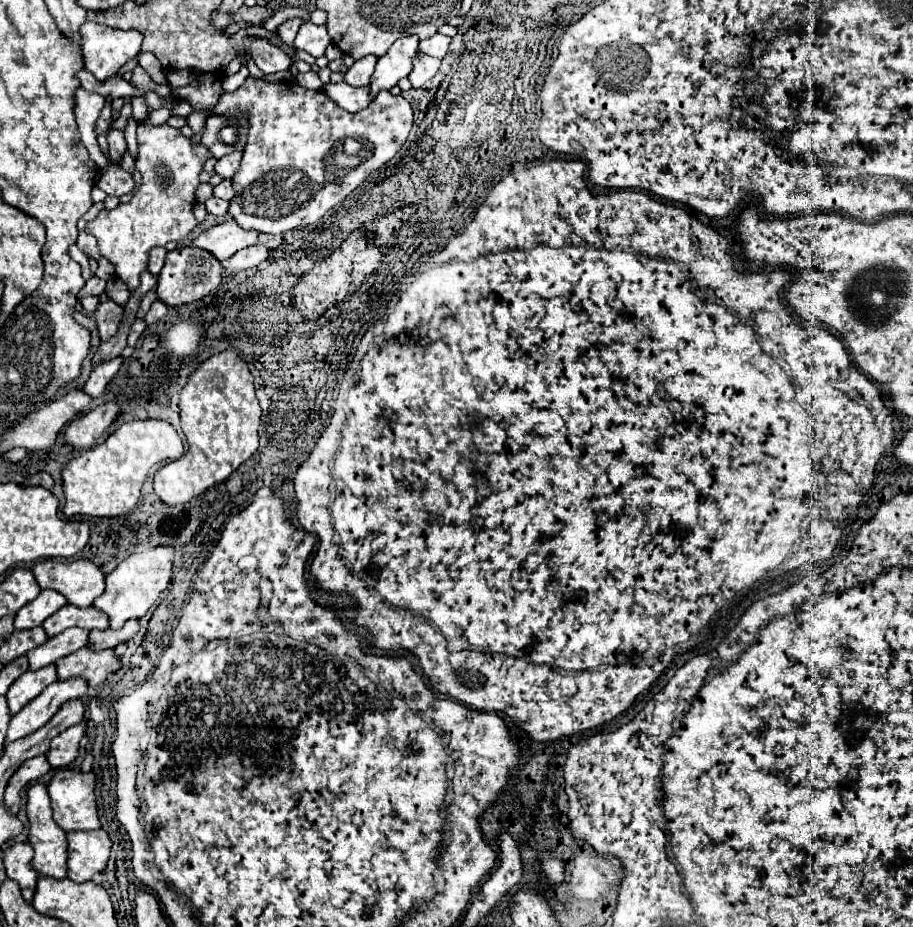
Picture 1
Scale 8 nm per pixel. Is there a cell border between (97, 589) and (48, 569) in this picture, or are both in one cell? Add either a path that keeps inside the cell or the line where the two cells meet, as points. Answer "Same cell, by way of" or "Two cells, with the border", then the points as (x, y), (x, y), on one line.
Same cell, by way of (74, 578)

